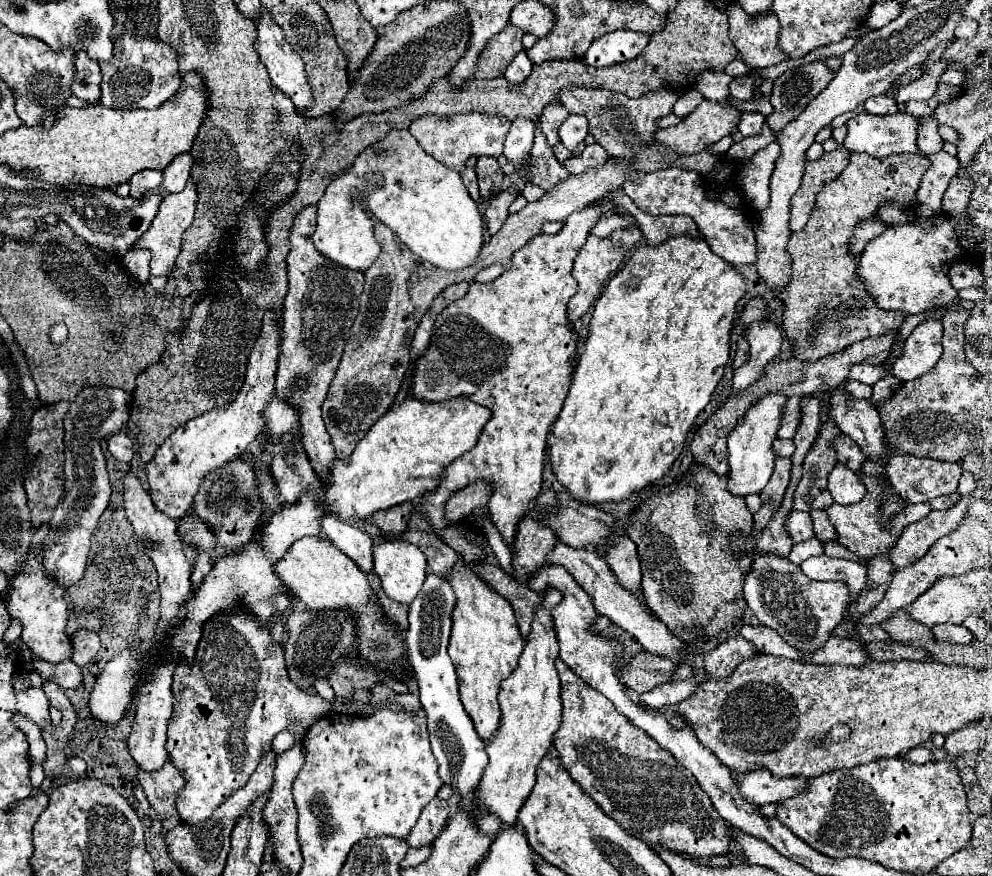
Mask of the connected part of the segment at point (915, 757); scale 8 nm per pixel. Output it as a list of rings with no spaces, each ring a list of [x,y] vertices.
[[[915,747],[915,749],[911,749],[907,755],[905,755],[905,759],[909,759],[909,761],[913,761],[913,763],[927,763],[927,761],[933,761],[933,753],[927,749],[927,747]]]

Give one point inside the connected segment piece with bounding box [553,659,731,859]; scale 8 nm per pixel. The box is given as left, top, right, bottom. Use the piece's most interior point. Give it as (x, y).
(652, 796)

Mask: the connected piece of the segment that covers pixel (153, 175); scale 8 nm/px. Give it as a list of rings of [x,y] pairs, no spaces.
[[[147,169],[147,171],[139,171],[131,177],[129,185],[131,185],[131,197],[135,199],[141,199],[145,193],[149,193],[153,187],[161,185],[161,179],[163,179],[163,173],[161,171],[153,171],[153,169]]]

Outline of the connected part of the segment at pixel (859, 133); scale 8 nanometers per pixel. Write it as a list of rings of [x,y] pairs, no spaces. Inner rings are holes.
[[[859,105],[857,111],[851,111],[851,115],[855,115],[855,117],[851,117],[851,115],[839,115],[829,125],[831,129],[847,125],[847,136],[843,146],[848,151],[867,153],[867,155],[871,155],[875,159],[883,159],[883,157],[893,155],[893,153],[913,153],[913,155],[923,156],[916,145],[917,121],[915,121],[915,117],[911,117],[911,115],[903,113],[903,111],[899,111],[895,115],[869,115],[869,113],[861,113],[861,111],[863,111],[863,105]]]

